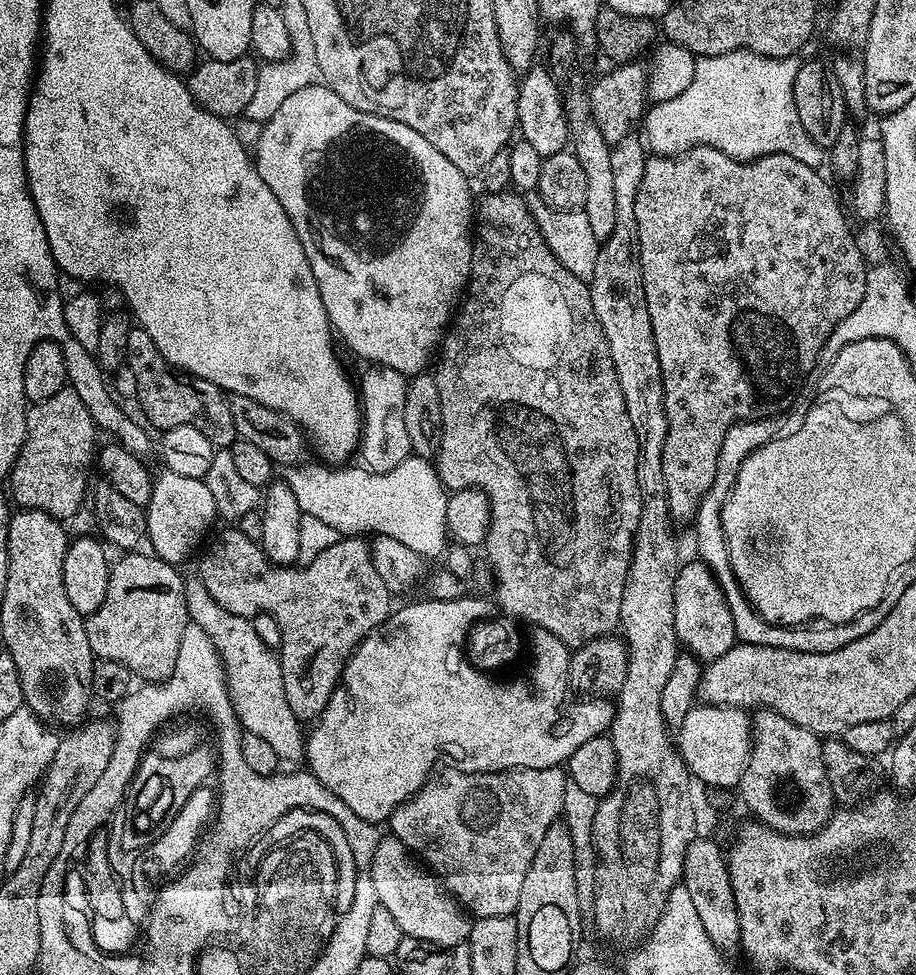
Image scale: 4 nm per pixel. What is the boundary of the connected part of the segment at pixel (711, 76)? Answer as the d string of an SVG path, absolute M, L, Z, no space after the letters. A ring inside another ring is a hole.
M739 48L737 52L727 52L717 56L702 56L694 66L694 82L678 94L678 98L670 98L670 102L652 104L643 117L643 135L646 144L657 156L679 156L681 152L697 148L705 144L711 148L722 150L722 154L730 154L735 160L757 160L760 156L770 154L790 154L798 158L798 162L806 162L806 166L819 169L822 150L802 130L802 122L798 122L798 110L794 110L794 78L798 60L796 56L759 56Z

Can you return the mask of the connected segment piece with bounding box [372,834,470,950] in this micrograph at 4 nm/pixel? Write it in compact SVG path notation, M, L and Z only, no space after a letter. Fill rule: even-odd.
M385 835L378 850L374 850L372 877L377 905L390 910L394 922L398 922L405 936L434 942L445 950L451 950L455 944L467 941L469 913L461 907L443 883L423 863L418 862L417 857L395 836Z

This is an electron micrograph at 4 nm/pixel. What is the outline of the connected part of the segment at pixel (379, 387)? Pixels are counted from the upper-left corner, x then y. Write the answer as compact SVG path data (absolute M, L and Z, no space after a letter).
M369 365L369 368L358 382L361 401L361 442L358 446L362 454L363 465L371 472L389 472L398 463L411 455L409 435L406 432L403 411L406 402L408 378L400 371L380 365Z

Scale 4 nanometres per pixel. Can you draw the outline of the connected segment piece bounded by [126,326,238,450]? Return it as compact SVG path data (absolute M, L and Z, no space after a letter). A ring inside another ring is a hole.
M139 326L128 329L126 338L126 363L134 370L134 379L138 382L136 398L141 409L146 412L149 425L154 429L167 430L174 426L194 426L202 430L213 449L231 449L238 437L234 426L234 417L230 415L228 396L223 388L218 387L201 376L183 372L176 368L154 346L154 338L146 334Z

